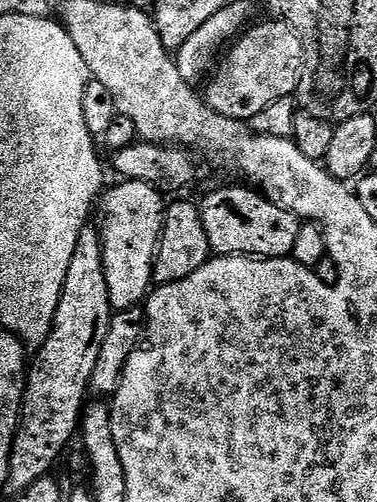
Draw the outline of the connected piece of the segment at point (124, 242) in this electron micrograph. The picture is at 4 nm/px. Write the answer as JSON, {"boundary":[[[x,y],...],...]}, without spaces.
{"boundary":[[[118,181],[118,186],[110,185],[99,199],[99,233],[103,248],[103,272],[107,272],[107,296],[111,300],[114,311],[126,310],[132,306],[141,306],[148,299],[154,285],[153,265],[157,259],[159,240],[163,232],[166,199],[161,191],[146,182]]]}

